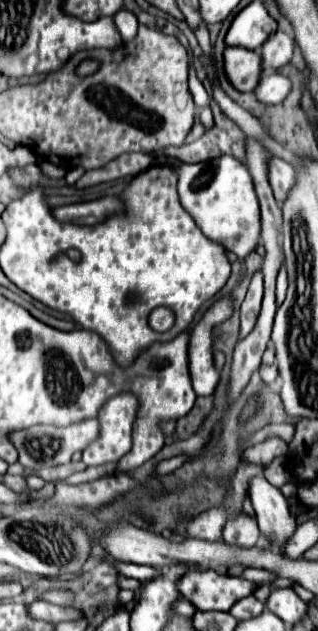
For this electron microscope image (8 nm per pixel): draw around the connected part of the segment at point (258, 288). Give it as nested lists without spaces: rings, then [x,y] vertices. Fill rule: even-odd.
[[[255,271],[247,297],[241,303],[241,337],[245,337],[253,329],[253,325],[259,317],[261,299],[263,299],[263,277],[261,277],[261,271]]]

